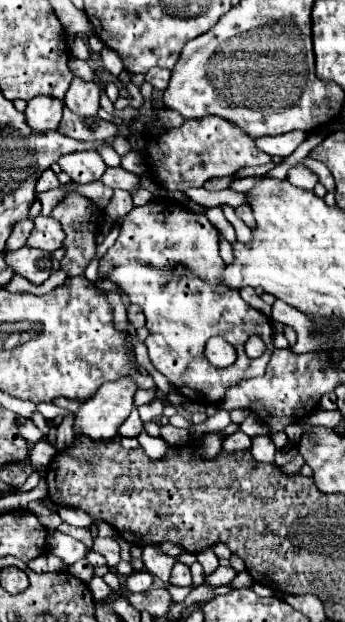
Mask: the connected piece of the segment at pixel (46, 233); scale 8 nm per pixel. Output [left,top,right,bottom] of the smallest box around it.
[28,216,64,252]

